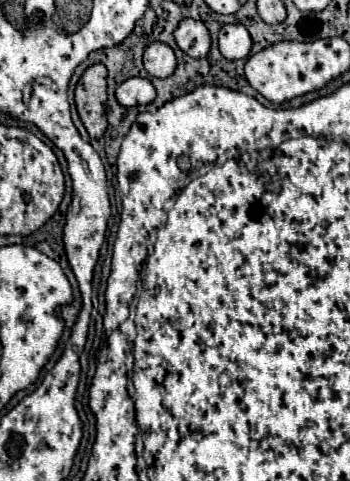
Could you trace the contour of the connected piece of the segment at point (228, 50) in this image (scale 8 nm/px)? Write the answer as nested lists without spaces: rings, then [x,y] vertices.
[[[240,23],[224,25],[218,35],[218,43],[220,43],[220,53],[230,61],[246,59],[252,49],[252,37],[248,29]]]

